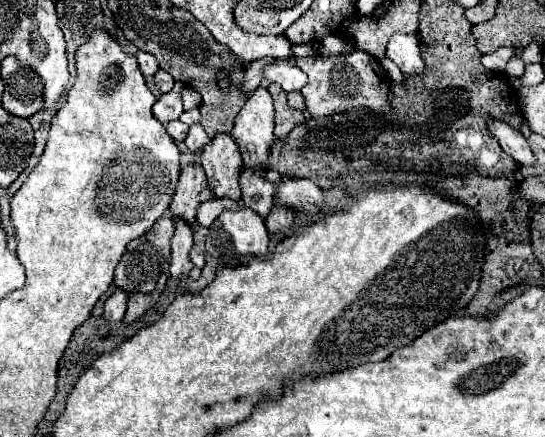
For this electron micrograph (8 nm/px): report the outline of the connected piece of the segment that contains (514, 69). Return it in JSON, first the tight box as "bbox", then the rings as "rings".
{"bbox":[505,56,525,78],"rings":[[[515,56],[515,58],[509,60],[505,72],[507,72],[507,76],[511,76],[511,78],[521,78],[521,76],[523,76],[523,68],[525,68],[523,60],[521,60],[519,56]]]}

